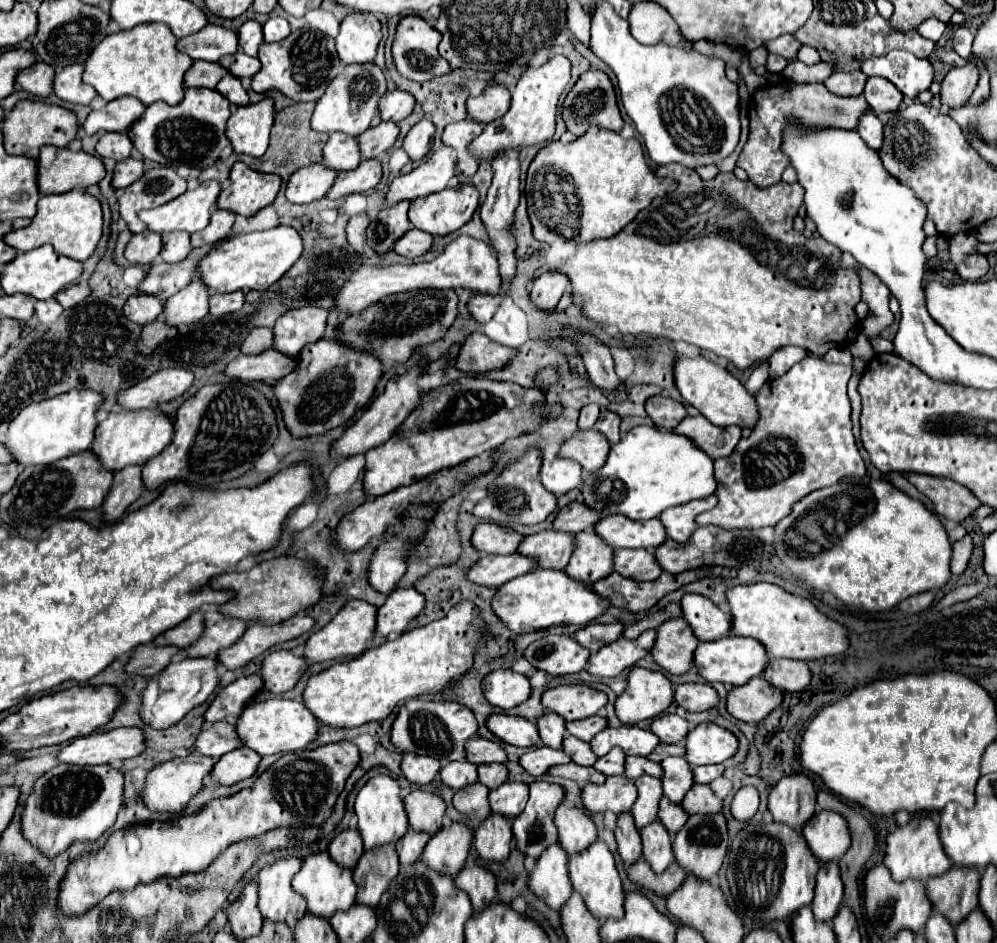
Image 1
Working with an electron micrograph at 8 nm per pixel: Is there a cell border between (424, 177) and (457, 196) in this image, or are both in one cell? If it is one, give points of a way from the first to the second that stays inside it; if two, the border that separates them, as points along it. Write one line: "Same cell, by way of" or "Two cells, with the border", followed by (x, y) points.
Two cells, with the border (411, 202), (413, 200), (418, 199), (418, 197), (431, 196), (432, 193), (439, 193), (440, 191), (447, 189)

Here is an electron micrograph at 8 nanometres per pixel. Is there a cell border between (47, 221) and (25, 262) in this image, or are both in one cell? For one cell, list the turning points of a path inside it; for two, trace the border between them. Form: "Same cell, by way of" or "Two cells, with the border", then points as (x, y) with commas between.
Two cells, with the border (17, 252), (31, 251), (42, 245), (50, 244), (60, 255), (83, 262)

